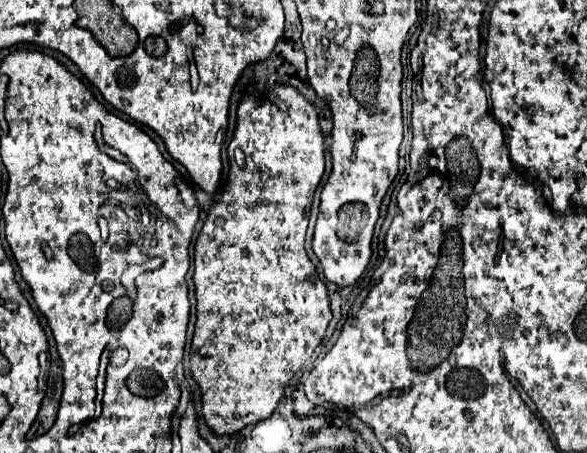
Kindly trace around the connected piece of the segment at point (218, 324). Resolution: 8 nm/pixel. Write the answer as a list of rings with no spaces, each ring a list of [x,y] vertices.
[[[285,85],[275,89],[273,103],[269,99],[259,101],[255,97],[243,99],[237,109],[235,135],[233,135],[233,141],[229,143],[229,161],[231,161],[231,171],[229,171],[229,181],[225,185],[225,191],[221,193],[219,201],[211,207],[209,217],[205,219],[203,231],[199,233],[199,239],[195,245],[195,275],[193,275],[195,289],[197,289],[197,323],[195,323],[193,347],[191,347],[191,373],[203,393],[203,397],[201,397],[203,417],[205,417],[207,425],[219,435],[237,433],[245,425],[267,419],[273,413],[279,399],[283,397],[285,385],[303,367],[303,363],[313,355],[315,347],[322,342],[329,321],[332,319],[327,287],[323,281],[319,281],[315,265],[309,261],[309,257],[303,249],[313,195],[325,171],[324,138],[322,130],[319,129],[319,123],[317,123],[315,107],[309,105],[297,89],[285,87]]]

